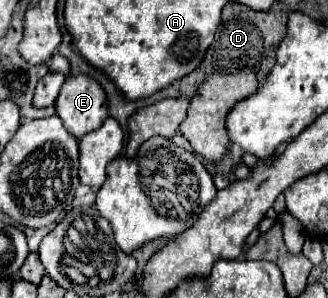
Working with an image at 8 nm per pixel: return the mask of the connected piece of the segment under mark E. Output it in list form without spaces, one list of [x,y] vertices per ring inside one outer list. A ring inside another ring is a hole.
[[[72,75],[56,99],[56,115],[64,121],[64,127],[80,139],[88,131],[98,129],[108,117],[106,93],[94,77]]]

